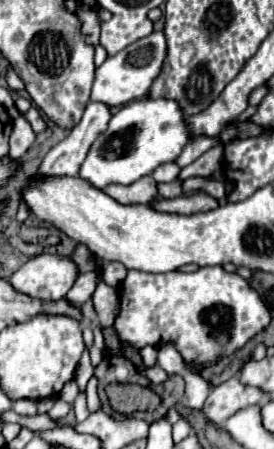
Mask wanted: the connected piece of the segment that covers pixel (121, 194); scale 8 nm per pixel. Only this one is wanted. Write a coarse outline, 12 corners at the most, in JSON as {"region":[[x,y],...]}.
{"region":[[142,177],[132,185],[104,189],[124,205],[148,203],[158,195],[156,181]]}

